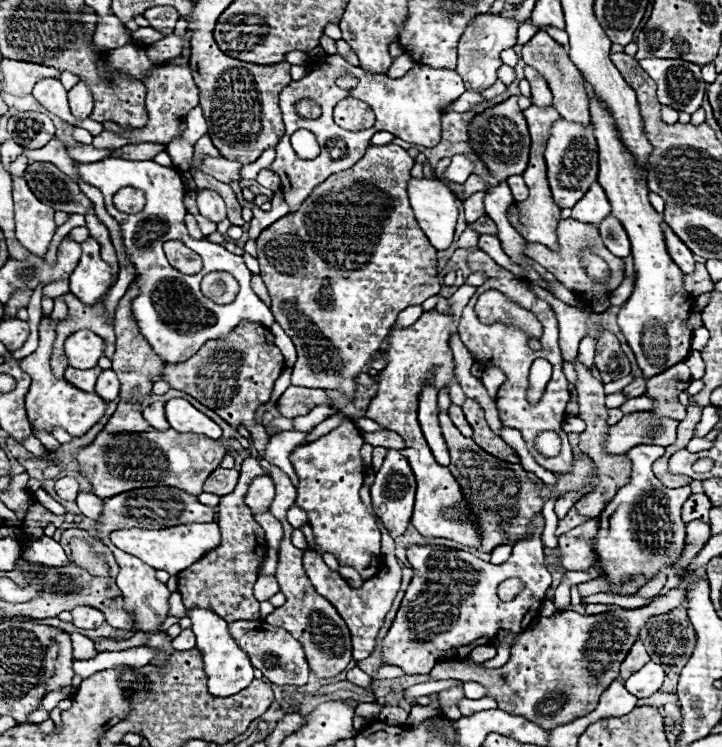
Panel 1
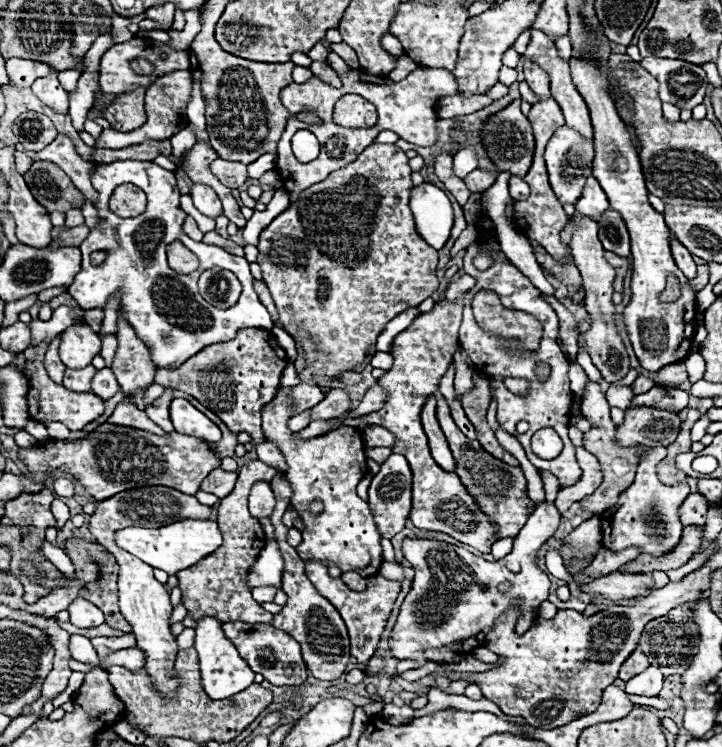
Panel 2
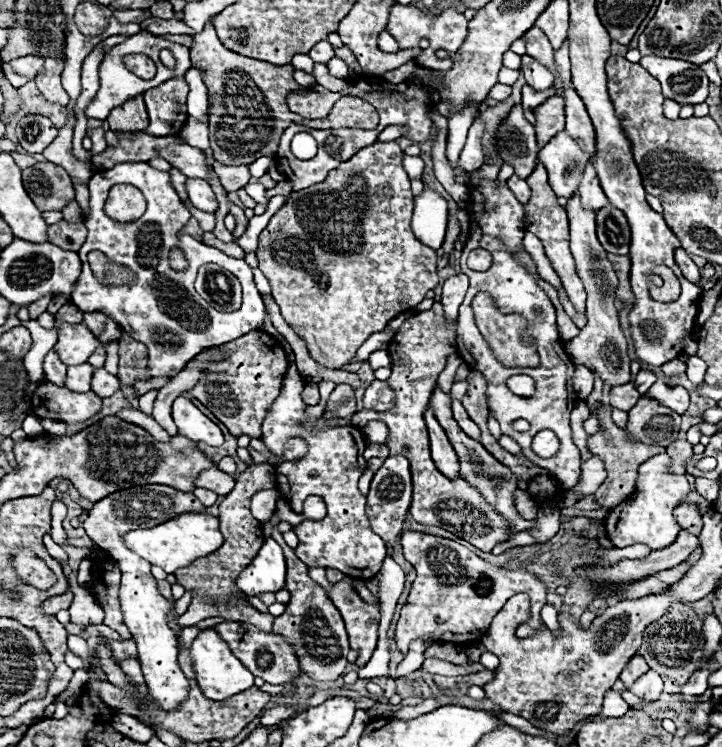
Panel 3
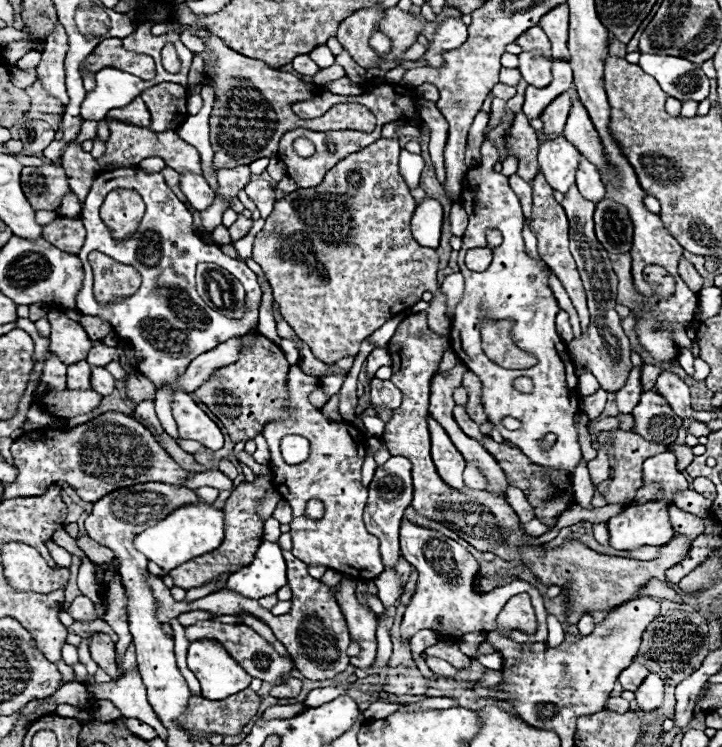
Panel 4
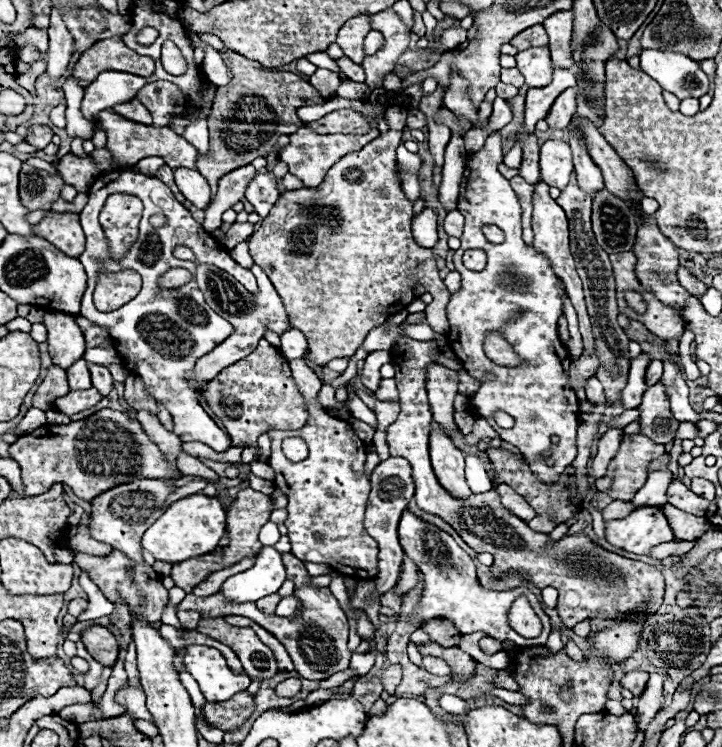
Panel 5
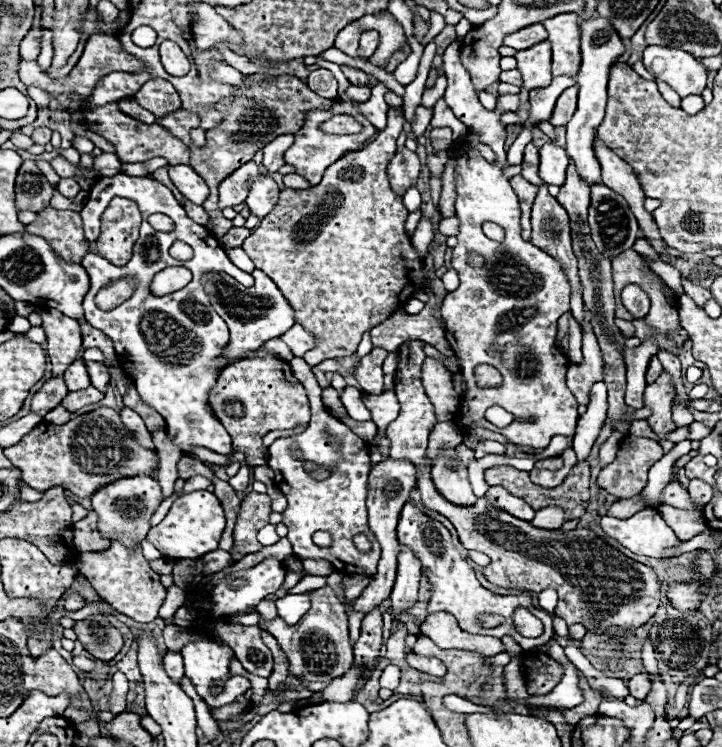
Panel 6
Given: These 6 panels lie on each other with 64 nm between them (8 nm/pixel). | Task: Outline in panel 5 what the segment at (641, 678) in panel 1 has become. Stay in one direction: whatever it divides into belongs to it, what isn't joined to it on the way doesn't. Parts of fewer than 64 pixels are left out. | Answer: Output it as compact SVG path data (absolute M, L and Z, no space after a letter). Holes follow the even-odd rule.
M657 672L650 673L648 686L638 696L638 714L635 714L638 730L645 730L656 712L662 708L662 676Z

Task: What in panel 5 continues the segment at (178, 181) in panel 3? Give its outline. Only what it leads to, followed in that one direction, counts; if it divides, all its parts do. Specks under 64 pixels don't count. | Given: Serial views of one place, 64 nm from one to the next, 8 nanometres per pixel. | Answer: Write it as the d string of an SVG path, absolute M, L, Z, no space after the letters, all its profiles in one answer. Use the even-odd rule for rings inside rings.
M164 164L164 166L156 172L156 176L158 176L164 184L168 184L168 186L170 186L170 190L176 194L176 190L178 190L178 188L176 188L176 184L174 184L174 170L172 170L170 166L166 166L166 164Z

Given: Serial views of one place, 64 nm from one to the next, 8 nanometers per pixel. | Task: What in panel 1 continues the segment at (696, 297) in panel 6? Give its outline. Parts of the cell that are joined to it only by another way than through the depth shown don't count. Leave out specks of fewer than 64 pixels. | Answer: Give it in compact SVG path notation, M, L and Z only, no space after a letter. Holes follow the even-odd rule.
M662 222L662 232L664 232L664 240L666 240L666 248L672 256L672 260L678 264L678 268L684 272L684 274L690 274L694 272L694 254L690 252L690 248L686 248L686 244L682 244L682 240L678 240L678 236L672 232L672 228Z

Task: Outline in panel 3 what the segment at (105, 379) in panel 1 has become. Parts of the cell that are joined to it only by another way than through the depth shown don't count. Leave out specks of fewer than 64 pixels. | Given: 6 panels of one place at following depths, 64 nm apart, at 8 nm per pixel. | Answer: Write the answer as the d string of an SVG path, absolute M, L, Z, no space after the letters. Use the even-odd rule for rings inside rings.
M98 368L94 370L94 376L92 376L92 390L102 396L102 398L108 398L112 396L116 390L120 390L120 382L114 374L106 372L104 368Z

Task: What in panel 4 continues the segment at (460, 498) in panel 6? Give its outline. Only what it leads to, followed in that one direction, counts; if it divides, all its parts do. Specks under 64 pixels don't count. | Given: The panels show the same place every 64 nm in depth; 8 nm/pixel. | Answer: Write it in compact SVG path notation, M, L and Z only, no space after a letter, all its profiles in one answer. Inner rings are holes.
M428 416L428 428L430 428L430 438L432 438L432 460L442 476L442 480L452 486L452 488L462 488L462 470L464 470L464 460L460 452L454 448L452 440L444 432L444 428Z

